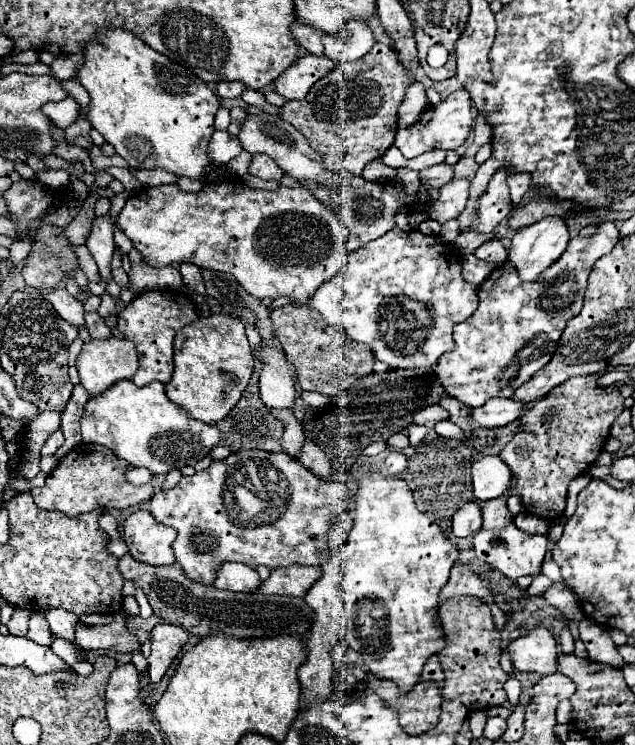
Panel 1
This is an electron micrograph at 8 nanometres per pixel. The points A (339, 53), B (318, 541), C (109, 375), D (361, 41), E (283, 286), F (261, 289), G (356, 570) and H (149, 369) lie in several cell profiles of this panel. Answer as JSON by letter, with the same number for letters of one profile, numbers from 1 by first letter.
{"A":1,"B":2,"C":3,"D":1,"E":4,"F":4,"G":5,"H":6}

